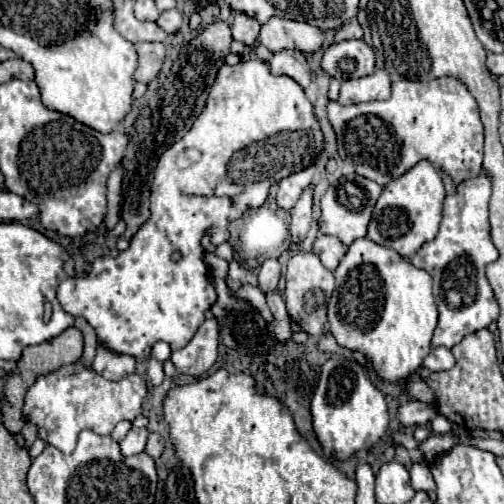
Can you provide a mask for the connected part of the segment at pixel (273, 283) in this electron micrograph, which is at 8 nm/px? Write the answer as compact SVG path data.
M266 259L260 265L258 287L262 291L274 291L278 287L278 281L280 281L280 263L278 263L278 259Z

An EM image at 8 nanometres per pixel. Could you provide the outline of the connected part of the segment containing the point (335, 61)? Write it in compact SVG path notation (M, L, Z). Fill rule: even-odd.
M340 41L324 49L322 69L338 81L370 75L374 67L374 51L364 41Z

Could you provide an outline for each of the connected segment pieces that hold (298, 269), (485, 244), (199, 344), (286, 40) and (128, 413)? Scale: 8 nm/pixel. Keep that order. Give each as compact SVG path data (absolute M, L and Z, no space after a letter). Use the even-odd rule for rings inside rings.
M298 251L288 261L286 271L286 289L284 289L284 301L290 317L308 333L308 335L320 335L326 327L326 303L334 291L334 275L332 271L324 269L320 257L312 251Z
M486 173L458 185L454 195L444 201L444 215L436 239L428 241L410 261L424 269L434 279L434 299L438 307L438 325L432 337L434 347L454 347L466 335L488 327L496 321L500 309L492 287L486 279L486 265L498 259L498 249L492 243L488 203L492 195L492 181Z
M214 319L204 321L192 341L184 347L173 351L170 360L178 373L198 377L206 373L218 359L218 325ZM188 357L188 363L182 359Z
M272 17L266 25L262 25L258 43L268 47L272 53L284 49L298 49L302 53L314 53L320 49L324 41L324 33L318 27L308 23L298 23L292 19Z
M72 363L36 379L36 383L26 393L24 415L28 421L38 425L46 443L54 445L62 453L72 453L80 431L92 429L98 435L110 435L120 421L134 421L142 413L146 395L148 383L140 375L132 375L114 383L100 377L94 369Z

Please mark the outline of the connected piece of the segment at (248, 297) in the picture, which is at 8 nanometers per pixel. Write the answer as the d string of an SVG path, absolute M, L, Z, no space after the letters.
M244 285L244 287L242 287L242 289L238 289L234 295L236 295L236 297L240 297L240 299L244 299L244 301L250 301L250 303L254 305L254 309L258 309L266 321L270 321L270 319L272 319L272 313L270 313L270 309L266 307L264 293L262 293L258 287Z

